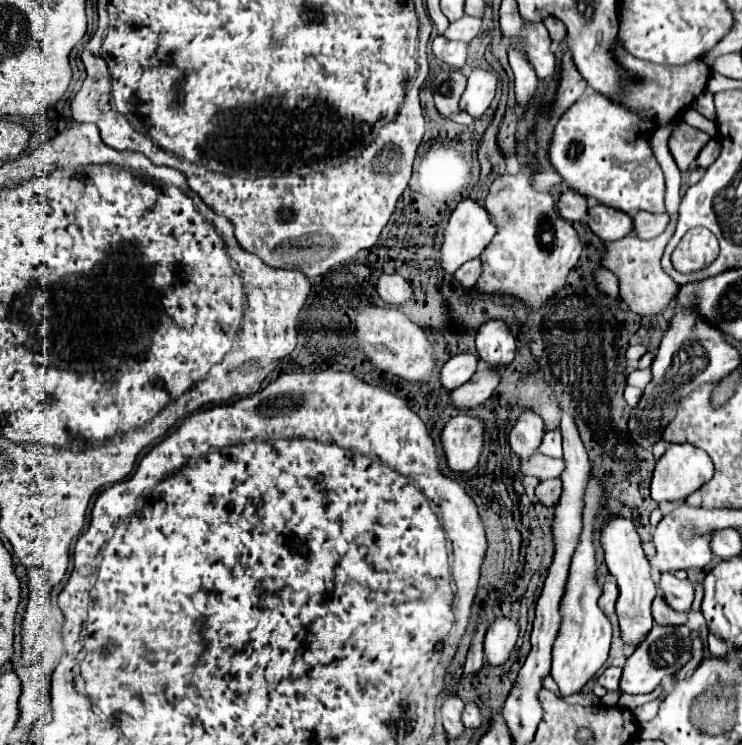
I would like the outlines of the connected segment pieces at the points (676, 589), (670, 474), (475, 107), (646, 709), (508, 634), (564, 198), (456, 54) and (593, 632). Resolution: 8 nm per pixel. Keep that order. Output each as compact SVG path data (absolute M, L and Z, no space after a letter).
M664 572L658 588L662 592L662 598L666 604L676 612L688 612L690 604L694 600L694 584L690 580L678 580L674 574Z
M672 444L666 454L656 462L654 476L652 476L652 500L662 502L662 500L678 500L684 502L692 492L696 492L702 484L706 484L714 474L712 460L706 452L700 452L700 448L692 448L690 444Z
M472 68L466 90L460 98L460 108L470 116L480 118L494 98L496 84L498 84L498 76L494 72L488 72L484 68Z
M660 700L648 702L648 704L644 704L644 706L638 706L638 708L634 710L634 712L636 712L636 720L640 720L640 722L652 720L652 718L656 716L656 712L658 712L658 704L660 704Z
M506 616L494 618L486 630L484 662L490 666L502 666L518 640L518 624Z
M562 192L558 200L558 214L570 222L584 222L588 218L588 200L576 196L574 192Z
M436 36L434 44L432 44L432 50L434 50L434 56L440 62L446 62L454 68L464 68L466 66L468 48L466 48L464 42L450 42L444 36Z
M590 476L586 494L584 494L584 530L580 536L580 544L572 556L570 576L566 584L566 594L562 598L562 626L556 638L556 644L552 648L552 678L558 684L558 690L562 696L576 694L584 688L584 684L602 668L602 664L608 658L610 640L612 640L612 626L610 620L604 616L604 612L598 608L598 598L602 588L596 584L596 556L592 546L592 524L596 518L596 512L602 502L602 486L598 478Z

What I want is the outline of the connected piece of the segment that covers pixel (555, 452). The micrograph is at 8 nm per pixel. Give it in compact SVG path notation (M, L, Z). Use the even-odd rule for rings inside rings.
M552 430L546 432L542 438L542 444L538 446L540 454L546 454L550 458L562 458L562 438L560 438L560 430Z

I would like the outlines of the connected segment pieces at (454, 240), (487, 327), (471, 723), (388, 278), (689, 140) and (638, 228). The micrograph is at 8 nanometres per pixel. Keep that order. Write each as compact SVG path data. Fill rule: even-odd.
M462 200L458 202L458 206L452 210L450 214L450 222L444 230L444 242L440 248L440 268L446 274L454 274L464 262L474 260L482 254L482 250L490 244L492 236L496 232L496 226L490 222L490 216L486 212L486 208L482 208L480 204L476 204L474 200Z
M492 320L480 326L476 334L476 350L482 362L492 364L496 370L504 370L514 360L516 340L504 322Z
M474 702L466 704L464 714L462 714L462 724L464 724L464 728L478 728L482 724L482 714Z
M382 274L378 278L376 290L378 290L380 298L388 306L394 306L394 308L402 306L404 302L408 302L412 298L412 288L400 274Z
M680 122L672 128L672 134L668 138L668 150L678 168L684 172L696 160L698 152L708 144L708 140L710 140L708 132L692 128L686 122Z
M636 212L632 214L632 222L634 222L634 230L632 230L634 236L642 240L650 240L650 238L656 238L668 226L668 214Z

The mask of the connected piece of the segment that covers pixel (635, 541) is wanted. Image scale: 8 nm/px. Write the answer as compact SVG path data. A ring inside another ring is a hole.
M610 514L604 520L602 532L600 532L600 544L604 548L606 566L608 566L610 574L614 578L618 578L620 596L616 602L616 614L620 620L620 638L624 644L640 644L654 626L650 606L652 606L652 600L656 598L656 584L650 576L650 564L640 546L640 538L638 538L634 522L628 518Z

